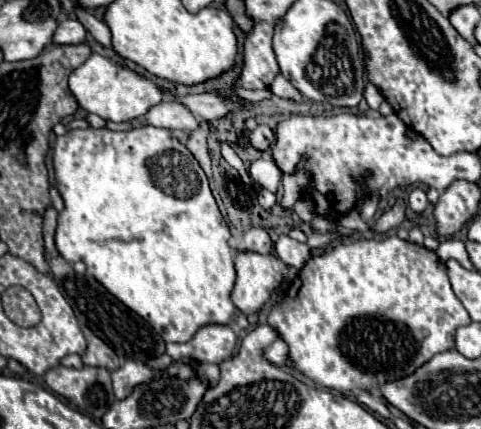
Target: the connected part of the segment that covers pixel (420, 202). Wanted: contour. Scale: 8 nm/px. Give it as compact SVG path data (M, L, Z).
M413 189L413 191L409 193L409 207L411 207L413 213L421 215L421 213L425 211L425 207L427 207L427 195L425 195L425 191Z

